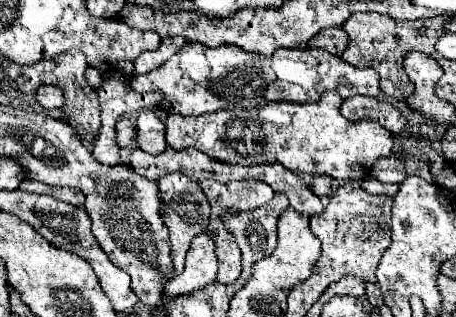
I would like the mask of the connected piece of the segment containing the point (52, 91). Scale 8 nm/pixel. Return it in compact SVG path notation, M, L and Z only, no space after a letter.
M41 85L39 91L35 93L35 99L43 109L49 109L49 111L63 109L63 105L65 105L63 89L57 85Z

